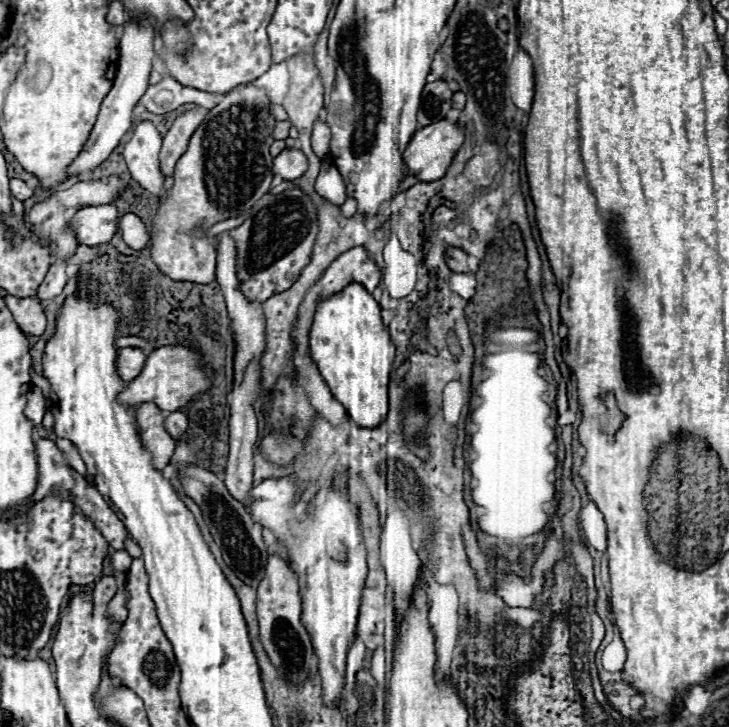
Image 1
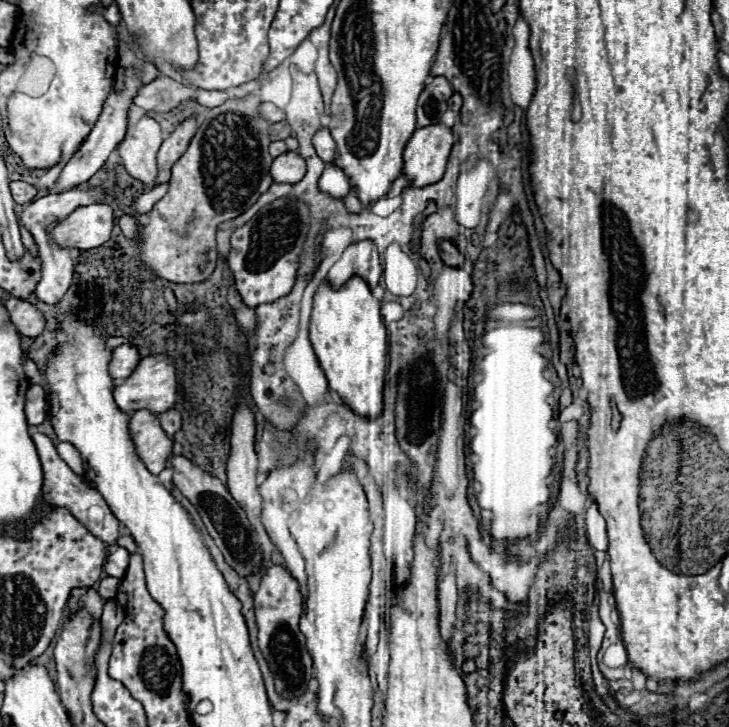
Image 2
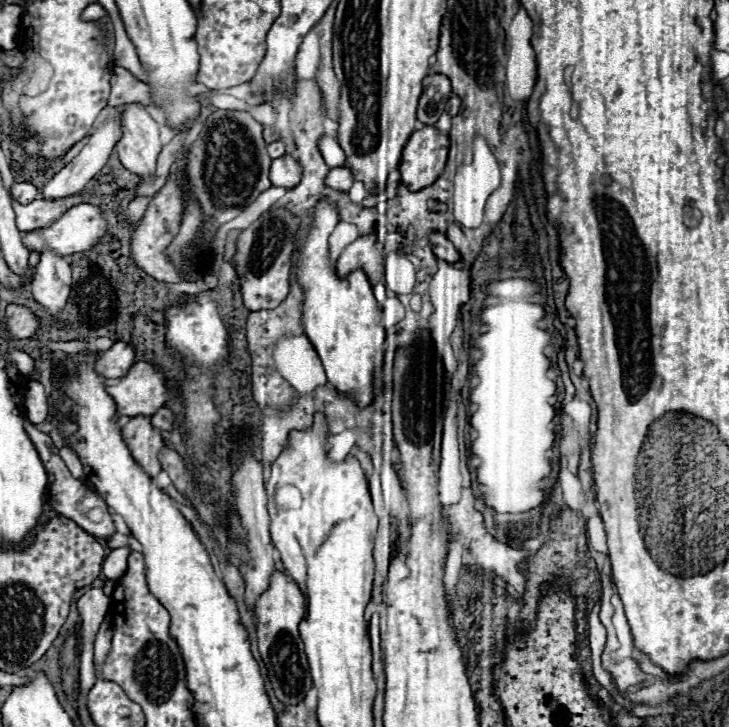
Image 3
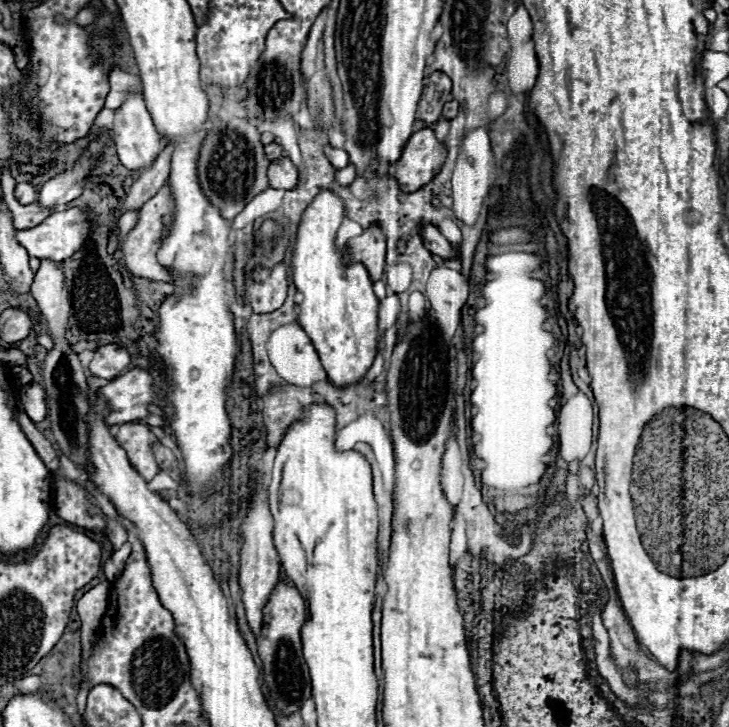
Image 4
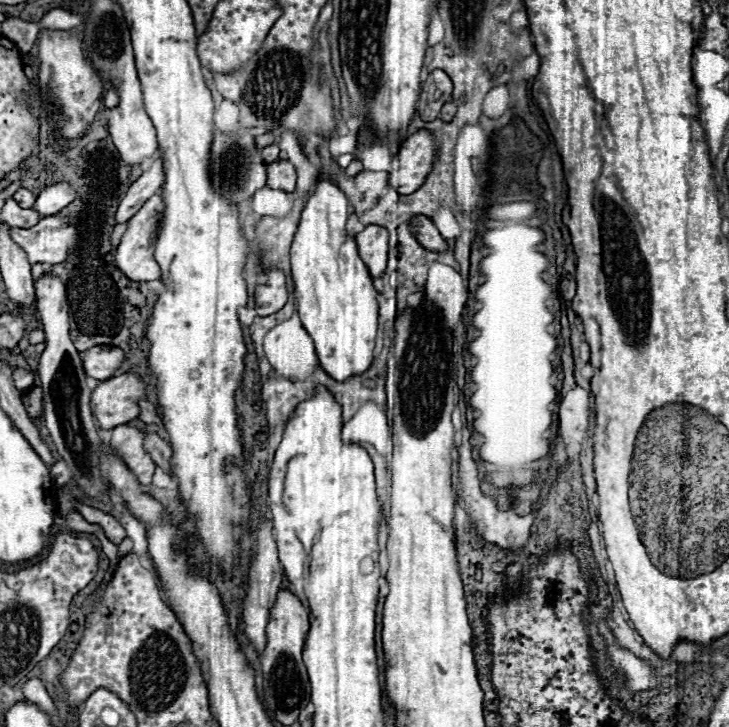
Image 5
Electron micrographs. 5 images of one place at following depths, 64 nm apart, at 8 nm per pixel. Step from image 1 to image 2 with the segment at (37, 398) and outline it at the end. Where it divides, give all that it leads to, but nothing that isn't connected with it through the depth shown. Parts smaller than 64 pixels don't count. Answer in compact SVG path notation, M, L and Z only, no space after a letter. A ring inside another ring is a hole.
M30 384L28 392L26 392L26 418L28 424L38 426L46 420L48 416L48 400L46 400L46 392L42 390L42 386L38 384Z

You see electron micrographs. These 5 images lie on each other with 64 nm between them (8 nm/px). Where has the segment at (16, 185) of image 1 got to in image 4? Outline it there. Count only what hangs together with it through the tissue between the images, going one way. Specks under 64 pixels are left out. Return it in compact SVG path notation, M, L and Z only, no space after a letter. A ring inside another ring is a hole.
M20 182L20 184L16 184L14 196L18 198L18 202L22 202L24 206L28 206L28 204L36 202L36 188L34 188L32 184L24 184L24 182Z

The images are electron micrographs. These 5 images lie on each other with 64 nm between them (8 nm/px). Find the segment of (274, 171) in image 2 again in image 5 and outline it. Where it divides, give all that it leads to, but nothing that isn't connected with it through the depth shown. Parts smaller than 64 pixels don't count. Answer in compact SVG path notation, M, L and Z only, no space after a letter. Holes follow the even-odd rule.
M276 160L276 162L268 164L268 186L274 190L294 192L296 168L288 160Z

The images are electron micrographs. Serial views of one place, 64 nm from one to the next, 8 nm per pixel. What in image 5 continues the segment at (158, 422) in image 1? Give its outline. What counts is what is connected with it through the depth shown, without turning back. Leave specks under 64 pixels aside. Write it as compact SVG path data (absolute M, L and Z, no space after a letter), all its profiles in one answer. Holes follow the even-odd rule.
M116 426L112 430L112 450L118 454L118 458L122 458L122 462L138 478L138 482L148 486L152 482L156 464L152 462L150 454L144 452L142 440L144 440L144 432L138 428Z

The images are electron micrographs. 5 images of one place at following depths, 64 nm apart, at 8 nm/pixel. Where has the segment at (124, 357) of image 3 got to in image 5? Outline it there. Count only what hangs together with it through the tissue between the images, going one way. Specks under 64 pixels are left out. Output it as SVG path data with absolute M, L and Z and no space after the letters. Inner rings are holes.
M94 346L86 350L86 356L82 358L82 366L88 378L106 380L114 374L114 370L120 368L124 360L124 352L114 346Z

